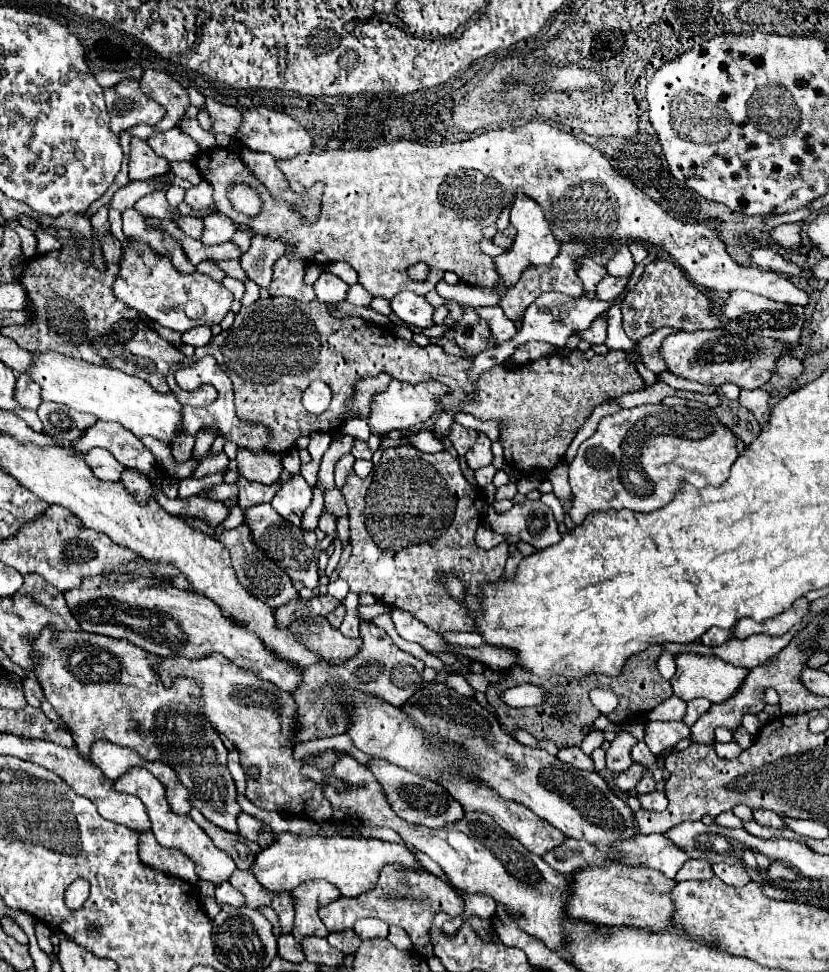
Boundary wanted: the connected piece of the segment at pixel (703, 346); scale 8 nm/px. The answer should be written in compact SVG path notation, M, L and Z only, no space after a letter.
M709 329L709 331L679 331L665 337L661 343L661 359L667 363L667 369L683 379L699 381L703 385L721 387L723 383L735 383L741 389L759 389L763 387L775 369L775 361L789 353L791 345L781 345L773 339L747 335L747 331L727 331L727 329Z

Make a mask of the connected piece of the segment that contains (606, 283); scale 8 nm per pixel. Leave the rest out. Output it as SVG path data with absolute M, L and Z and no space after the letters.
M607 275L607 277L601 281L601 285L597 285L595 295L597 295L597 299L601 299L601 301L609 301L609 299L615 299L615 297L625 289L625 285L627 285L627 279L617 279L617 277Z

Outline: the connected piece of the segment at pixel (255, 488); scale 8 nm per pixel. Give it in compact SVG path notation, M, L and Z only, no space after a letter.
M239 477L237 487L239 487L239 507L247 509L249 505L255 505L255 503L269 503L273 499L273 495L275 495L277 483L257 485L257 483L247 481L245 477Z

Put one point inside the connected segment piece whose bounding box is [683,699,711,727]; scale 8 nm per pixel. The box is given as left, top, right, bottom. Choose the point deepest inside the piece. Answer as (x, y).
(697, 707)

